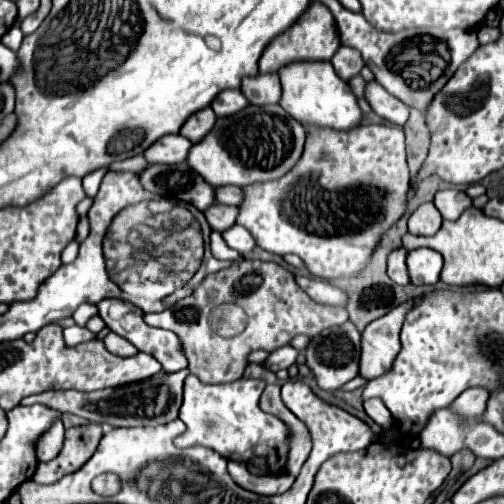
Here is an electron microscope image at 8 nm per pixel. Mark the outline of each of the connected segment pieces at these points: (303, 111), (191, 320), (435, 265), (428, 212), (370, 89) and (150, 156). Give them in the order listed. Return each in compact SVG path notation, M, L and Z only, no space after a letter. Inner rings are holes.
M289 64L279 72L283 96L279 100L281 108L291 114L303 126L333 128L333 130L353 130L361 126L363 112L357 104L347 82L343 82L331 64Z
M243 260L241 264L233 264L231 268L209 274L191 296L179 300L169 310L159 314L145 314L145 322L149 326L171 330L181 338L185 356L189 360L189 372L195 374L201 382L209 384L239 380L249 366L249 354L255 350L273 352L281 346L287 346L299 334L311 338L317 336L317 332L341 326L347 320L349 314L345 308L323 306L311 300L289 270L275 262L261 260ZM225 302L241 306L247 314L245 330L233 338L215 334L207 320L211 310Z
M415 248L407 254L407 268L411 276L411 284L415 286L431 286L439 282L439 274L443 268L443 256L429 248Z
M427 202L421 204L409 218L409 232L411 234L419 234L419 236L433 236L437 234L437 230L441 228L441 214L437 212L435 204Z
M375 80L367 84L365 98L371 104L373 112L379 114L381 118L389 120L391 124L403 126L409 120L409 106L405 106L401 100L397 100L389 92L385 92L385 88L381 88Z
M169 134L157 140L157 144L153 144L151 148L147 148L143 156L149 164L181 164L187 160L191 146L193 142L189 142L185 136Z

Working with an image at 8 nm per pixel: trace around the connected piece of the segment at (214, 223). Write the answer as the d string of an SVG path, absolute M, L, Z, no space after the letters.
M215 204L209 210L205 210L205 218L207 218L207 222L211 224L213 230L225 232L229 226L235 224L237 212L239 212L237 206L221 206L221 204Z

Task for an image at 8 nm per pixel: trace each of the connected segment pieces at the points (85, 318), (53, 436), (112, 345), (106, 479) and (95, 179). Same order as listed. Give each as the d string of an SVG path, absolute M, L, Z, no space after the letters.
M81 304L81 306L75 310L73 320L75 320L75 324L85 326L95 314L97 314L97 308L95 308L95 306L91 306L91 304Z
M57 422L53 424L53 428L49 432L45 432L39 440L37 440L37 458L41 462L47 462L47 460L53 460L59 452L61 452L61 446L63 446L63 436L65 436L65 430L63 430L63 424Z
M109 332L103 338L103 344L115 356L123 356L125 358L125 356L135 356L137 354L137 348L131 342L127 342L125 338L121 338L119 334L115 334L115 332Z
M101 474L92 481L93 490L102 496L112 496L119 492L121 484L115 474Z
M99 168L99 170L89 172L89 174L83 178L83 188L85 188L85 194L87 194L87 196L91 196L91 198L93 198L93 196L97 194L99 184L101 184L101 180L103 180L105 172L107 172L107 168Z

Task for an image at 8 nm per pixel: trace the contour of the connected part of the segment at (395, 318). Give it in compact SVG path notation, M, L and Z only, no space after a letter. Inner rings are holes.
M405 302L393 308L393 312L373 320L363 330L363 338L361 338L363 350L361 350L359 374L365 380L383 376L393 366L393 358L397 358L401 350L399 332L401 332L401 324L403 324L403 318L409 306L411 302Z

